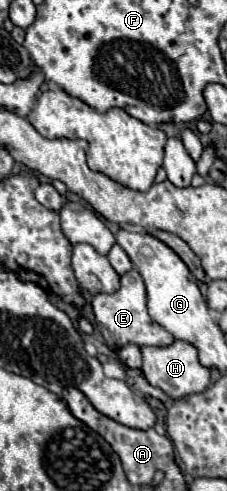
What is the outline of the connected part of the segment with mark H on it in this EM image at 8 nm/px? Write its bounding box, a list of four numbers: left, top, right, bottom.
[142,341,210,399]

